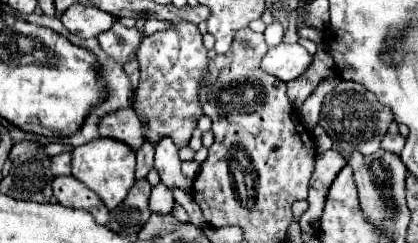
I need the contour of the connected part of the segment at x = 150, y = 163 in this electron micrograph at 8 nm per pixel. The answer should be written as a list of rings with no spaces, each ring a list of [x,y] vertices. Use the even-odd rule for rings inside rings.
[[[146,139],[144,145],[136,151],[136,179],[146,177],[148,171],[154,167],[154,147],[152,143]]]

